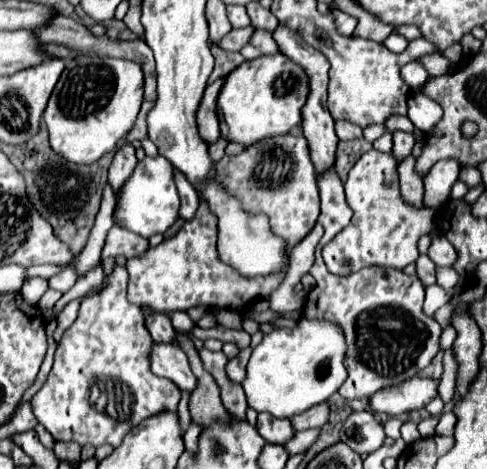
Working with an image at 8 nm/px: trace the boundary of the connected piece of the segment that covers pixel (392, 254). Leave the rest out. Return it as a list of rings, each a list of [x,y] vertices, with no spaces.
[[[377,150],[365,152],[351,168],[345,182],[345,196],[349,208],[353,210],[353,218],[343,232],[323,246],[325,264],[333,274],[347,276],[367,266],[401,270],[417,260],[417,240],[435,228],[435,212],[431,212],[431,208],[417,210],[401,200],[399,176],[395,168],[397,164],[393,154]]]

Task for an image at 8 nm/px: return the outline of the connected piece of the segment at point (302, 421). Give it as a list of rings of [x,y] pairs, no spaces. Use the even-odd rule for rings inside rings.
[[[323,402],[323,404],[317,404],[315,408],[309,408],[307,412],[291,418],[291,426],[295,432],[299,430],[309,430],[309,428],[321,428],[329,418],[329,406]]]

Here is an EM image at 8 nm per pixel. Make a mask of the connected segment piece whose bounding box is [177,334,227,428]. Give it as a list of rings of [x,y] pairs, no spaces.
[[[177,334],[177,338],[181,340],[181,348],[189,356],[191,370],[197,376],[197,386],[191,392],[191,400],[189,400],[189,410],[193,420],[201,424],[201,428],[207,428],[215,420],[227,420],[227,412],[225,412],[225,406],[221,404],[219,386],[215,378],[203,368],[203,362],[197,350],[193,348],[193,342],[183,334]]]

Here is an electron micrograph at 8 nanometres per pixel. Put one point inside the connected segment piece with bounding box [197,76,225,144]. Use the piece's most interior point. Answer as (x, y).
(207, 119)

